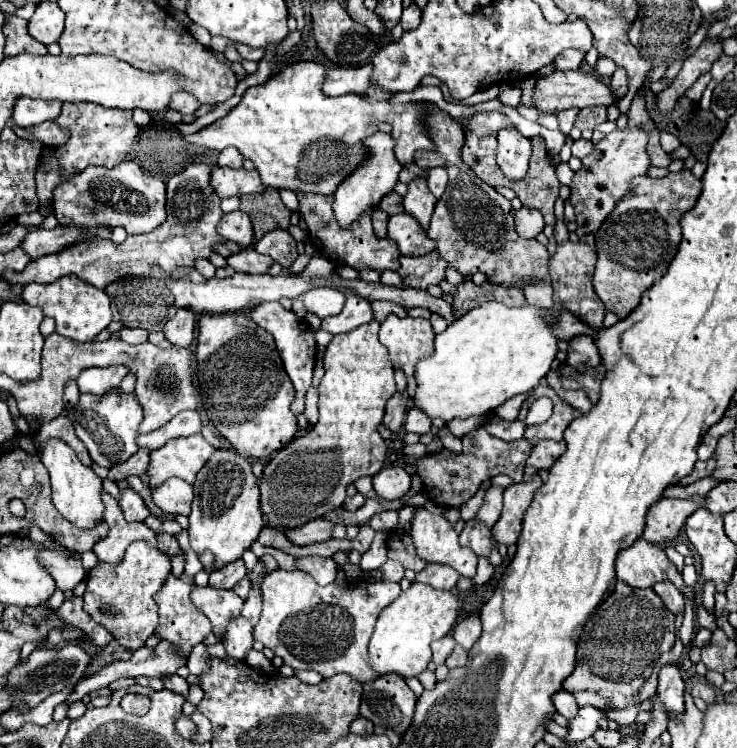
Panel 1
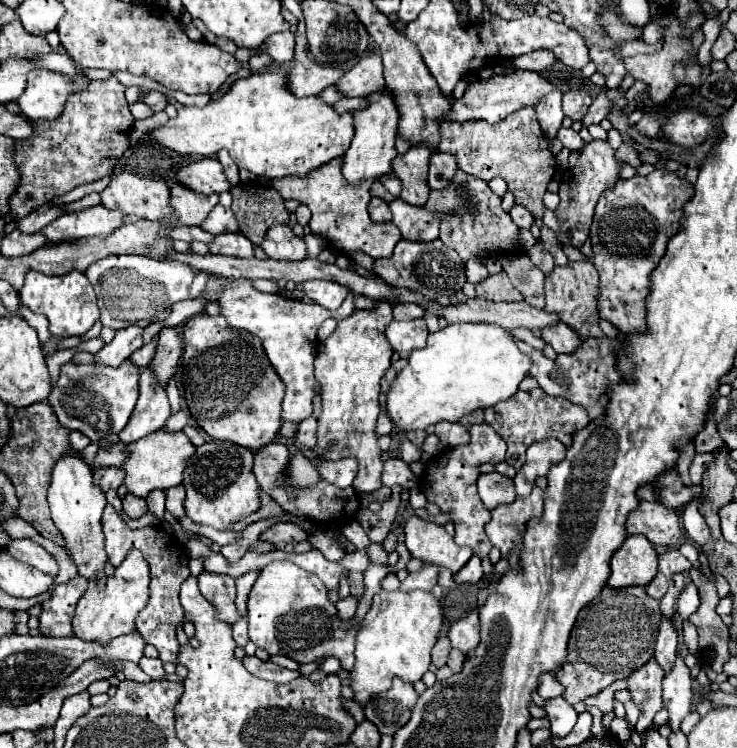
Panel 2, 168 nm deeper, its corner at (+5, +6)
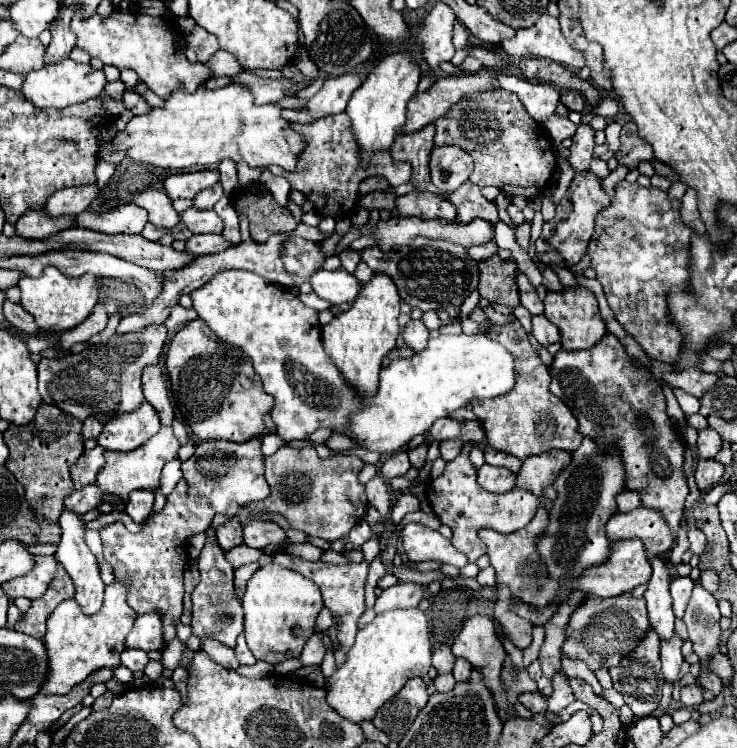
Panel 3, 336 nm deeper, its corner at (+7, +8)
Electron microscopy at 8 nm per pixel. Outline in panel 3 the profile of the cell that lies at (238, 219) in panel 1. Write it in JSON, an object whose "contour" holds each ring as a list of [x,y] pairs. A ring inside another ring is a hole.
{"contour":[[[186,209],[182,213],[182,221],[192,233],[222,233],[224,223],[216,215],[216,211],[196,211],[196,209]]]}

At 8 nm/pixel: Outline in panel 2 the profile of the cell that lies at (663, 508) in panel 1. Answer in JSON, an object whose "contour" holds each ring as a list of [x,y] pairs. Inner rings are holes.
{"contour":[[[640,501],[626,519],[626,531],[646,535],[654,547],[676,547],[682,537],[678,513],[658,501]]]}

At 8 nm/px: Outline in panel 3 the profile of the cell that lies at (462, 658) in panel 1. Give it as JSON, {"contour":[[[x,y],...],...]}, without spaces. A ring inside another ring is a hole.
{"contour":[[[456,657],[454,669],[452,669],[452,675],[454,675],[454,679],[456,679],[456,681],[462,681],[462,679],[466,679],[466,677],[470,675],[470,671],[472,671],[472,665],[470,665],[466,659],[462,659],[462,657]]]}

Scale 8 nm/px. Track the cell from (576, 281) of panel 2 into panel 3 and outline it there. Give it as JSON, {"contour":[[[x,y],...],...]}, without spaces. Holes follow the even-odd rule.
{"contour":[[[576,285],[576,287],[564,287],[562,291],[548,291],[544,305],[546,305],[544,315],[560,329],[564,349],[588,349],[596,345],[606,333],[604,321],[600,319],[600,313],[598,313],[596,295],[586,287]]]}

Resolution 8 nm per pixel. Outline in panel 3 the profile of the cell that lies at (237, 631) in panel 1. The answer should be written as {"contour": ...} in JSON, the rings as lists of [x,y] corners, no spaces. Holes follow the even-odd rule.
{"contour":[[[244,635],[238,637],[238,645],[236,645],[234,651],[236,651],[236,659],[238,659],[242,665],[254,665],[254,663],[256,663],[254,655],[250,653],[250,649],[248,649],[248,645],[246,645]]]}

